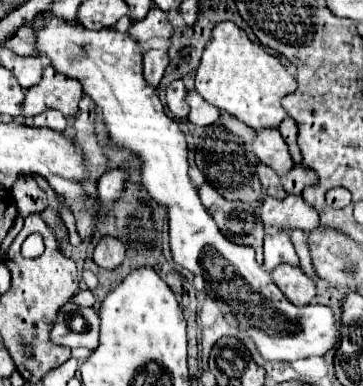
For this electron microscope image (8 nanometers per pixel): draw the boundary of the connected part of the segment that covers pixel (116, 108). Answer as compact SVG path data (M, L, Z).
M48 17L42 29L34 29L34 47L38 55L46 57L60 73L82 83L84 95L100 109L112 143L140 159L142 185L154 201L168 211L174 263L204 279L206 293L220 309L234 317L240 329L250 329L258 353L266 361L292 363L296 359L324 355L332 349L340 335L332 311L324 305L294 307L276 287L270 273L256 263L254 249L228 241L202 205L198 189L188 175L186 137L176 121L164 113L158 91L146 85L138 43L128 33L118 33L112 27L90 31L78 21Z

